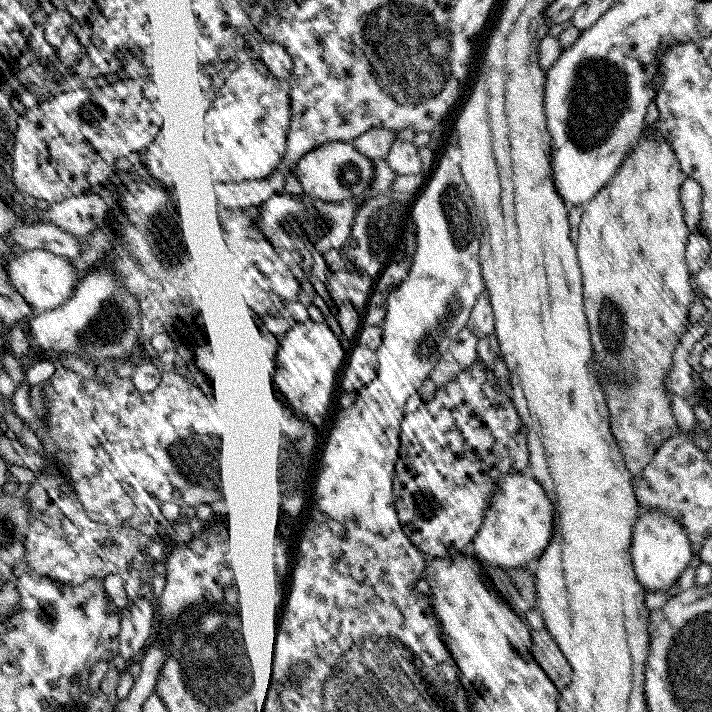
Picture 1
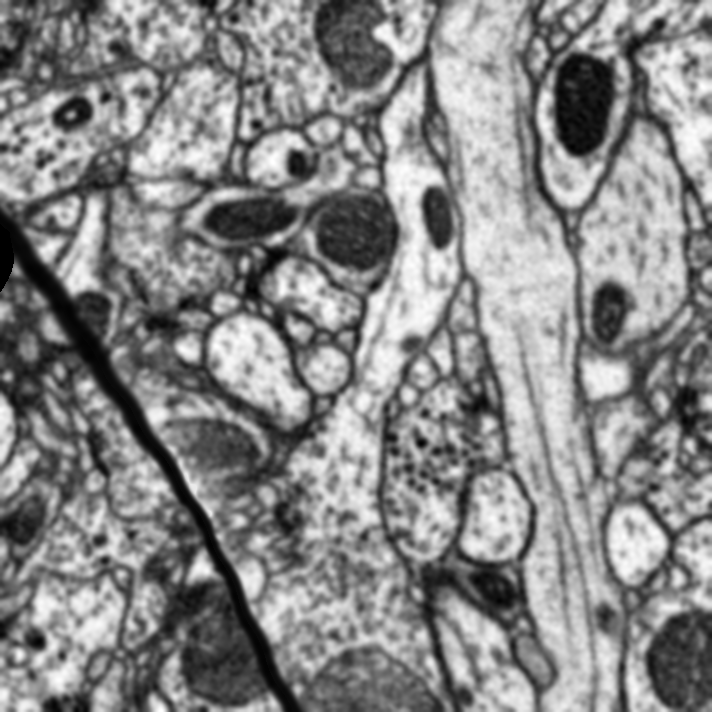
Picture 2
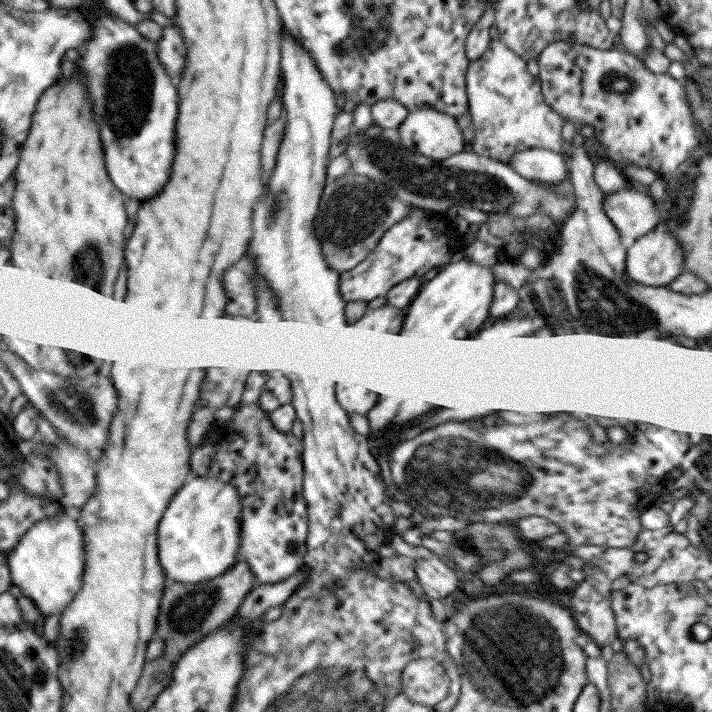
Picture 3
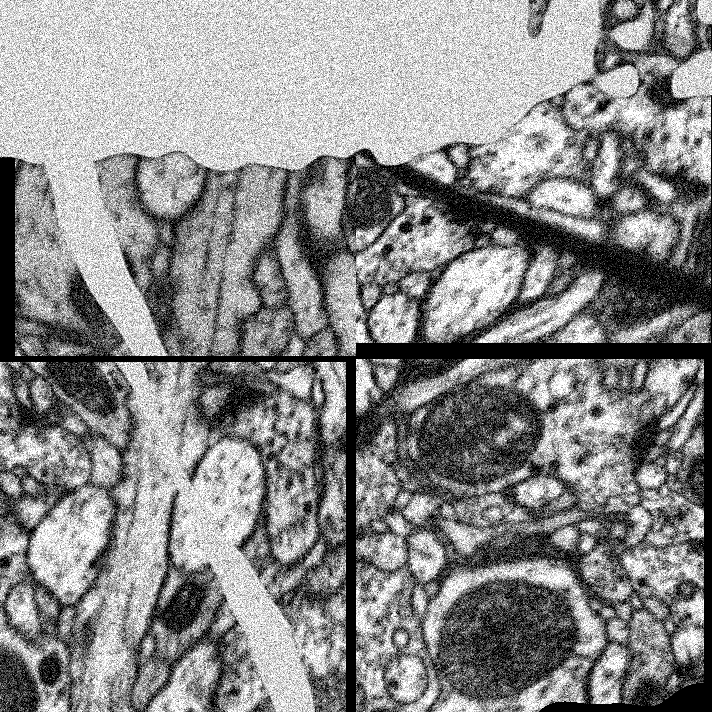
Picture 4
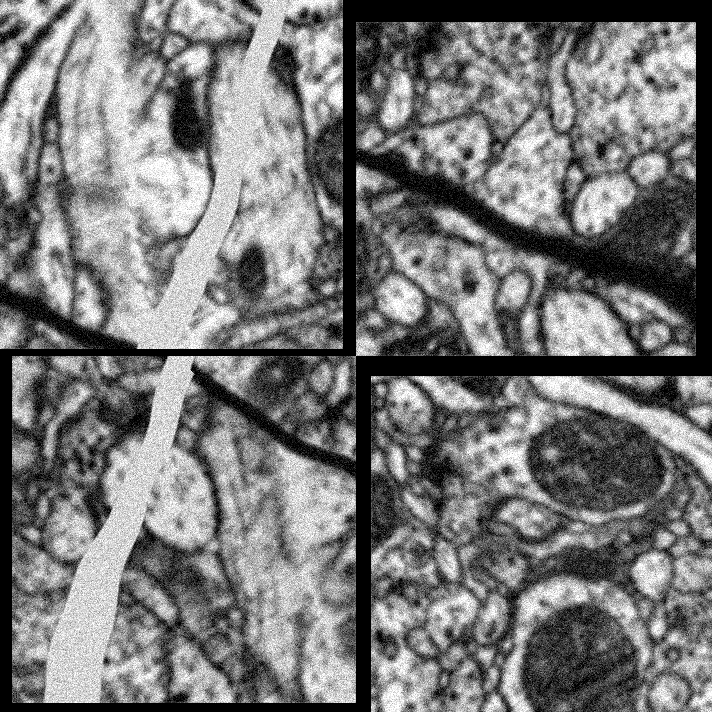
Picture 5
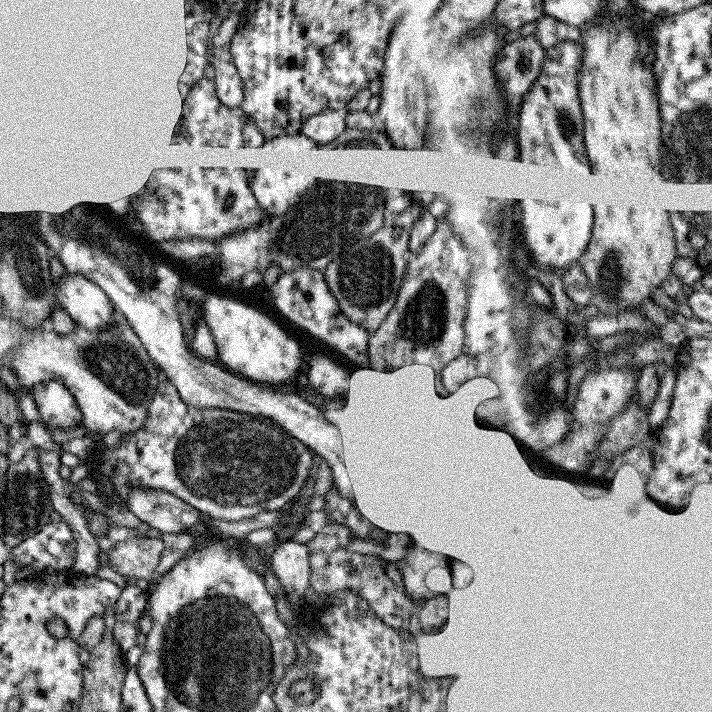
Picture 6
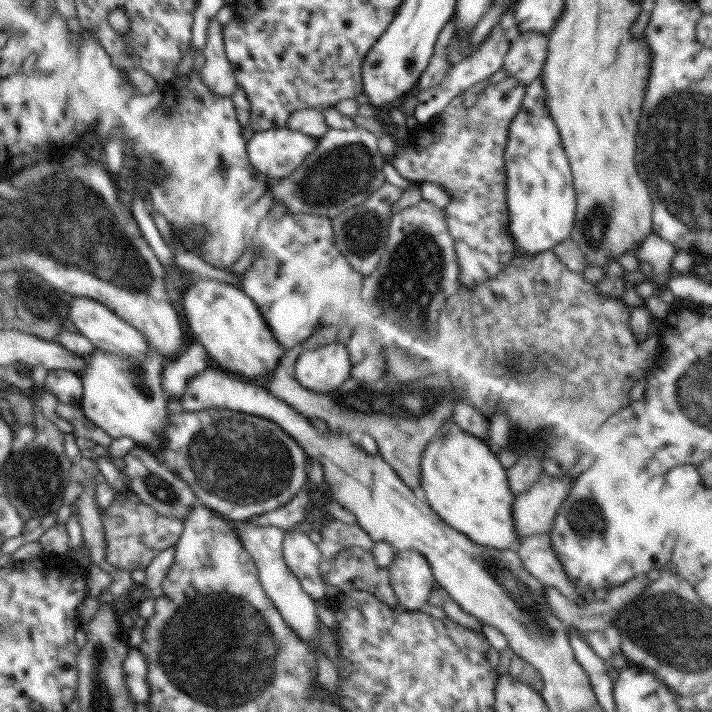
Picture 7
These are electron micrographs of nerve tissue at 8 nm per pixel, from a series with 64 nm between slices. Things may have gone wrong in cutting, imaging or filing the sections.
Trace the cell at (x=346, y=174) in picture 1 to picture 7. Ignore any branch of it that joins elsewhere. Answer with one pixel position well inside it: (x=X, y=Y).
(x=274, y=154)

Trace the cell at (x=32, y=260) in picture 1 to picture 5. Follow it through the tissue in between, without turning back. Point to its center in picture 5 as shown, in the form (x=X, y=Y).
(x=397, y=299)

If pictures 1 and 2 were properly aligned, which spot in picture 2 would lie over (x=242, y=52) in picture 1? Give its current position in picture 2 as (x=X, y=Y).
(x=198, y=45)

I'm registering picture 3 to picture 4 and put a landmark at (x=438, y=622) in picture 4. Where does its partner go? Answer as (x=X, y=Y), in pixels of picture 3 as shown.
(x=457, y=629)

